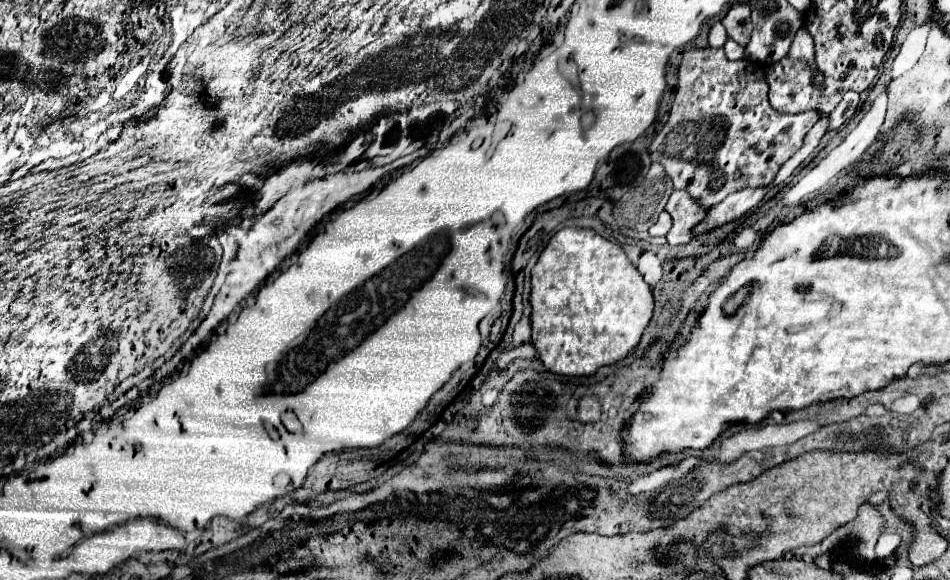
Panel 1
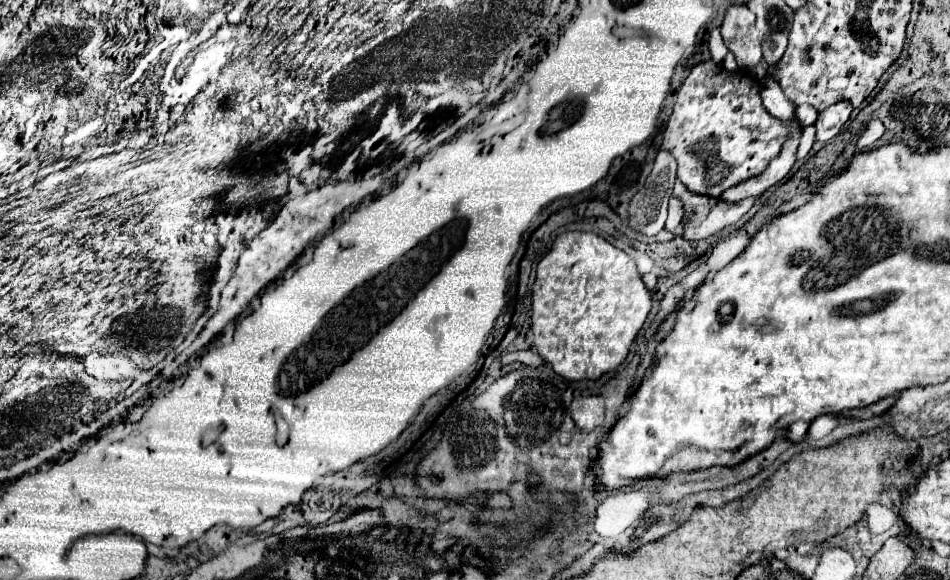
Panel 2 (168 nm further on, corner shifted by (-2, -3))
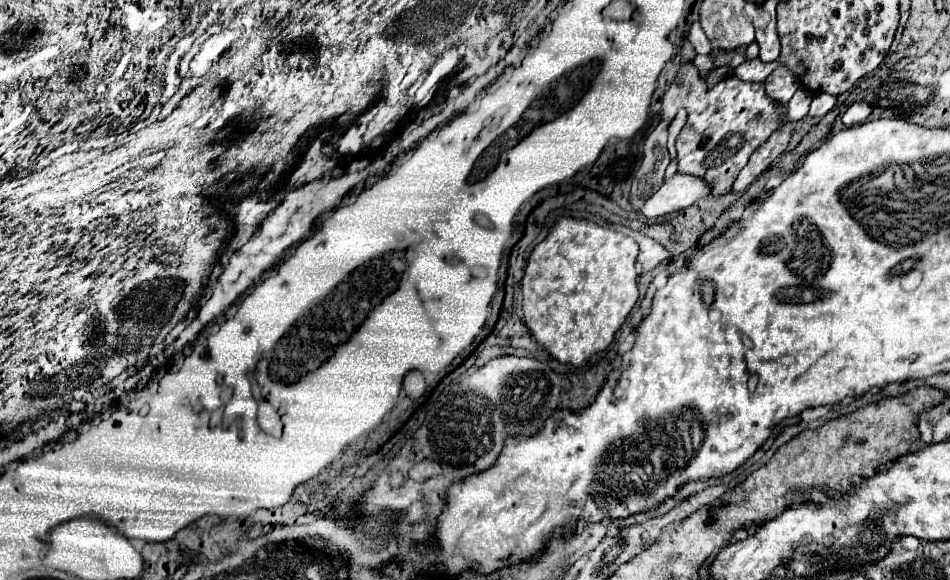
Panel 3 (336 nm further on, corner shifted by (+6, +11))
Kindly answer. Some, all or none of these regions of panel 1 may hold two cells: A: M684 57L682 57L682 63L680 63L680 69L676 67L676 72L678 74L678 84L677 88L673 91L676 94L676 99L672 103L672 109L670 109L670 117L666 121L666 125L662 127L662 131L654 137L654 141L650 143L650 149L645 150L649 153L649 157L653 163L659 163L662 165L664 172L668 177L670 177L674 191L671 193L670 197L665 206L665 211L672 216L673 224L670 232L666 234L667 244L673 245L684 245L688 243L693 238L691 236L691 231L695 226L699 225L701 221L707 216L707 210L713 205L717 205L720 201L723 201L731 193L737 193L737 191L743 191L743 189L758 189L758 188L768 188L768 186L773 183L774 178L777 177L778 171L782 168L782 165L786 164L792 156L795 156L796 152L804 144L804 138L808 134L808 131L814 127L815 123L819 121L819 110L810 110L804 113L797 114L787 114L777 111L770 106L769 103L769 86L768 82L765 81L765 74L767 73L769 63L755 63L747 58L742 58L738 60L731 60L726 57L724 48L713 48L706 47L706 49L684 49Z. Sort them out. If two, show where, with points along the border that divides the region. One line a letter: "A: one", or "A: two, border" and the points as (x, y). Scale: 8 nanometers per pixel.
A: two, border (674, 190), (685, 190), (702, 207), (707, 209)

